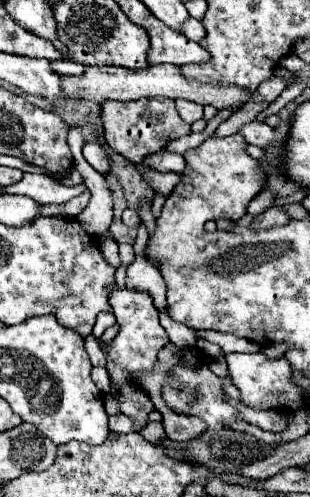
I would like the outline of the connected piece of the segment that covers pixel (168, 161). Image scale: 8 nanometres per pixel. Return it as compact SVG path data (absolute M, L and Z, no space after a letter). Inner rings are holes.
M160 150L156 154L148 154L142 164L154 168L154 170L160 170L160 172L182 172L186 162L184 162L184 156L182 154L176 154L176 152L168 152L168 150Z

